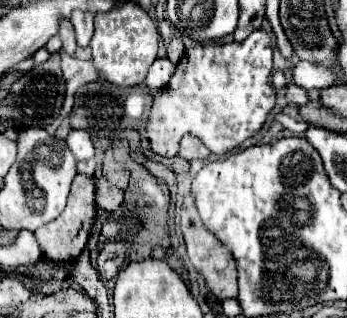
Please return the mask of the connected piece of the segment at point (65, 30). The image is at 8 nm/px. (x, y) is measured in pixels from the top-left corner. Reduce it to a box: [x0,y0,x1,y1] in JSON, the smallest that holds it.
[57,19,77,53]

